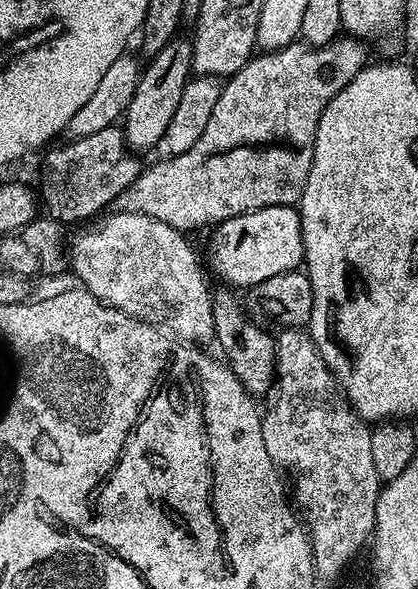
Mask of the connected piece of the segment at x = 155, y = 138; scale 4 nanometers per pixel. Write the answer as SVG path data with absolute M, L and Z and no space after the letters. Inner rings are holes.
M175 36L171 38L156 56L145 63L140 80L136 84L136 96L132 96L132 104L128 104L124 115L124 133L127 147L131 151L150 150L161 143L168 131L168 123L172 120L180 96L184 96L184 88L192 77L192 56L194 43L189 37Z

